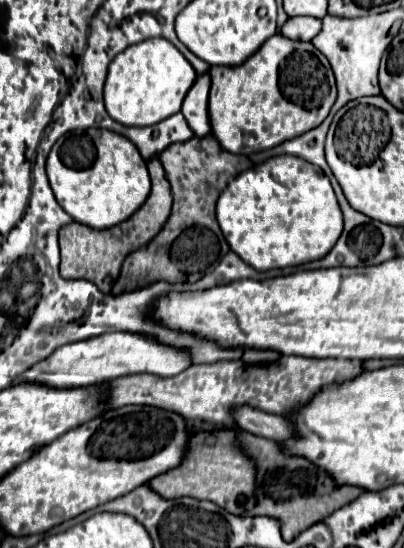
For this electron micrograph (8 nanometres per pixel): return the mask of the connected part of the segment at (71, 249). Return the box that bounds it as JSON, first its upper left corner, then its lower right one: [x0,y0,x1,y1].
[60,156,172,294]

